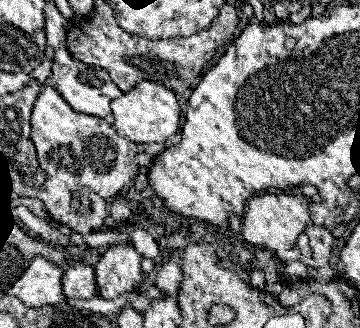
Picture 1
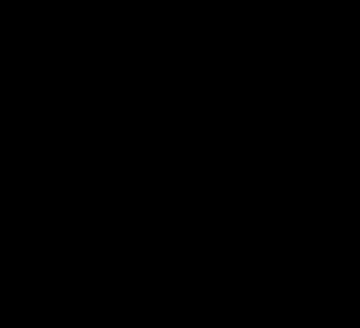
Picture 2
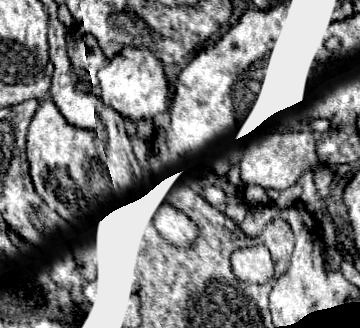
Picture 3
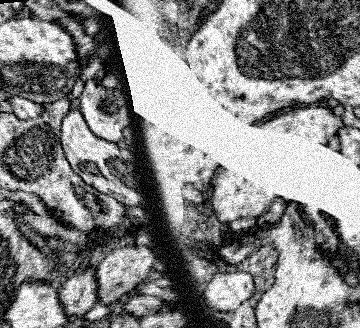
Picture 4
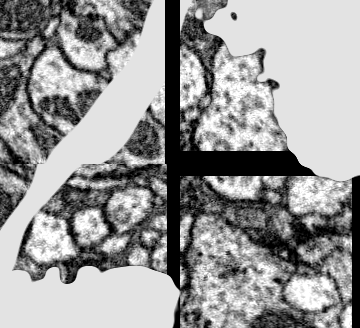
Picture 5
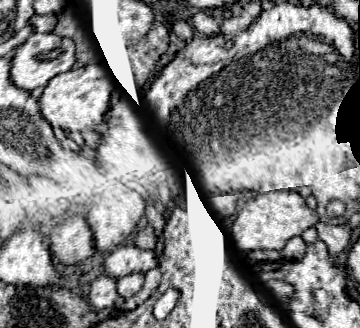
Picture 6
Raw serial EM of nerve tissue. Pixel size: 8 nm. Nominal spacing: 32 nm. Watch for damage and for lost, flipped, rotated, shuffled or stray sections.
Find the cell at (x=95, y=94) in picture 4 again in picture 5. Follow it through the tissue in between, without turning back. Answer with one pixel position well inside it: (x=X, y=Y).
(x=87, y=42)

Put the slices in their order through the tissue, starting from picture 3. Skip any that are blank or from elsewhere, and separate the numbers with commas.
3, 1, 5, 4, 6

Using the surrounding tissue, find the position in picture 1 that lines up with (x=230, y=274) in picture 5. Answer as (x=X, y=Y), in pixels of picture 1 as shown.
(x=221, y=319)

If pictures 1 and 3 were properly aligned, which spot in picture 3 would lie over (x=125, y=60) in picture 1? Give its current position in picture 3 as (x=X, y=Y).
(x=113, y=20)

